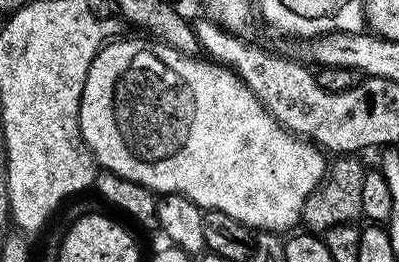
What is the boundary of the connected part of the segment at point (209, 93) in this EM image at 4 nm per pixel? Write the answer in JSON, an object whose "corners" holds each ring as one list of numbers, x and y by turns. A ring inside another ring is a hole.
{"corners":[[115,38,104,44,97,54,97,58,93,58,85,78,85,90,81,94,79,129,83,135,83,141,87,144,87,149,95,155,96,165,100,169,117,174,121,178,129,178,141,186,150,188,156,194,179,192,185,198,193,201,198,208,229,214,229,218,237,218,237,222,247,225,252,230,283,234,291,230,286,230,286,228,291,228,294,224,298,225,303,214,305,198,309,198,309,194,313,194,313,190,317,190,317,186,327,175,329,160,324,149,320,148,318,144,313,144,310,140,281,127,267,113,267,107,256,98,253,90,249,90,249,86,245,86,241,77,230,68,216,64,210,59,200,58,198,55,187,56,167,44,152,43,147,38,144,38,145,40,123,39]]}

